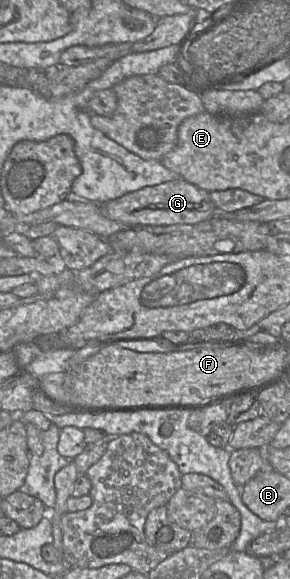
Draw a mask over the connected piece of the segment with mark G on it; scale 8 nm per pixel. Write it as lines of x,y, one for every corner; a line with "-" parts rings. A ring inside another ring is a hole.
180,178
126,194
101,206
102,213
126,228
198,224
214,216
216,208
210,194

